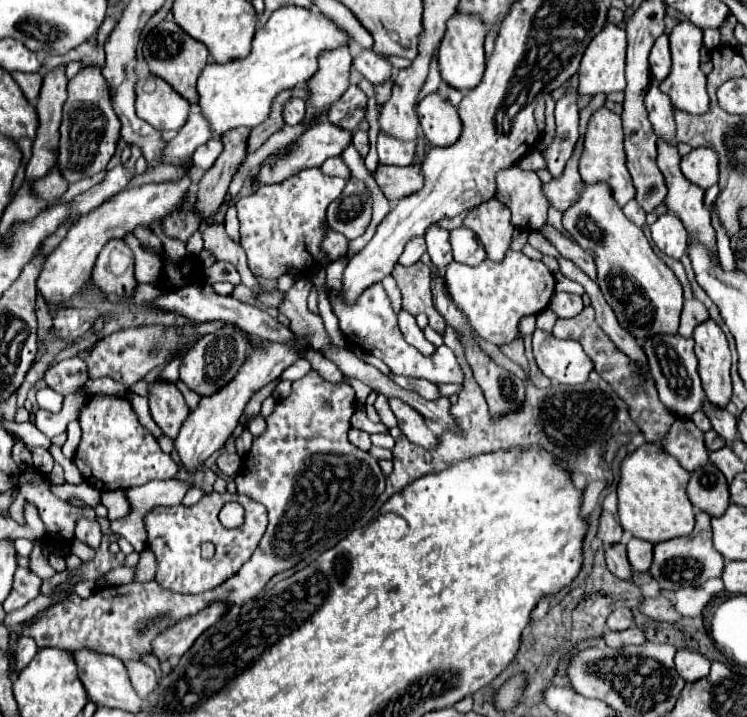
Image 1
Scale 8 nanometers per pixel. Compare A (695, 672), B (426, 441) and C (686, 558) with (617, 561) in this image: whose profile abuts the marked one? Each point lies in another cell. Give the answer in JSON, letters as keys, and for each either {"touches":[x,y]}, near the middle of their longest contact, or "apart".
{"A":"apart","B":"apart","C":"apart"}

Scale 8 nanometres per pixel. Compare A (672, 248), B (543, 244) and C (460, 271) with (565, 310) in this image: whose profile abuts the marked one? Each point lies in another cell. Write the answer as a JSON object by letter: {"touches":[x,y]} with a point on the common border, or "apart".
{"A":"apart","B":"apart","C":{"touches":[550,299]}}

